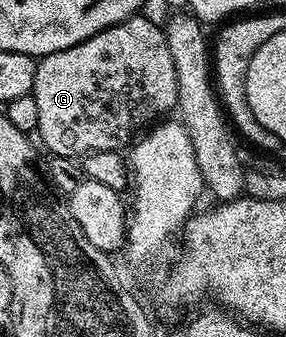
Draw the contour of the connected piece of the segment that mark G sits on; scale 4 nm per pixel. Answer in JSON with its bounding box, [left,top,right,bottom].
[32,16,177,159]

